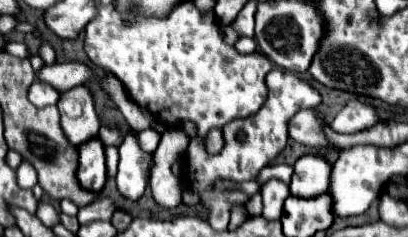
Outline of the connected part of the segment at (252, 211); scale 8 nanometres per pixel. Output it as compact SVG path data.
M261 193L251 196L245 206L249 216L260 215L263 209Z

